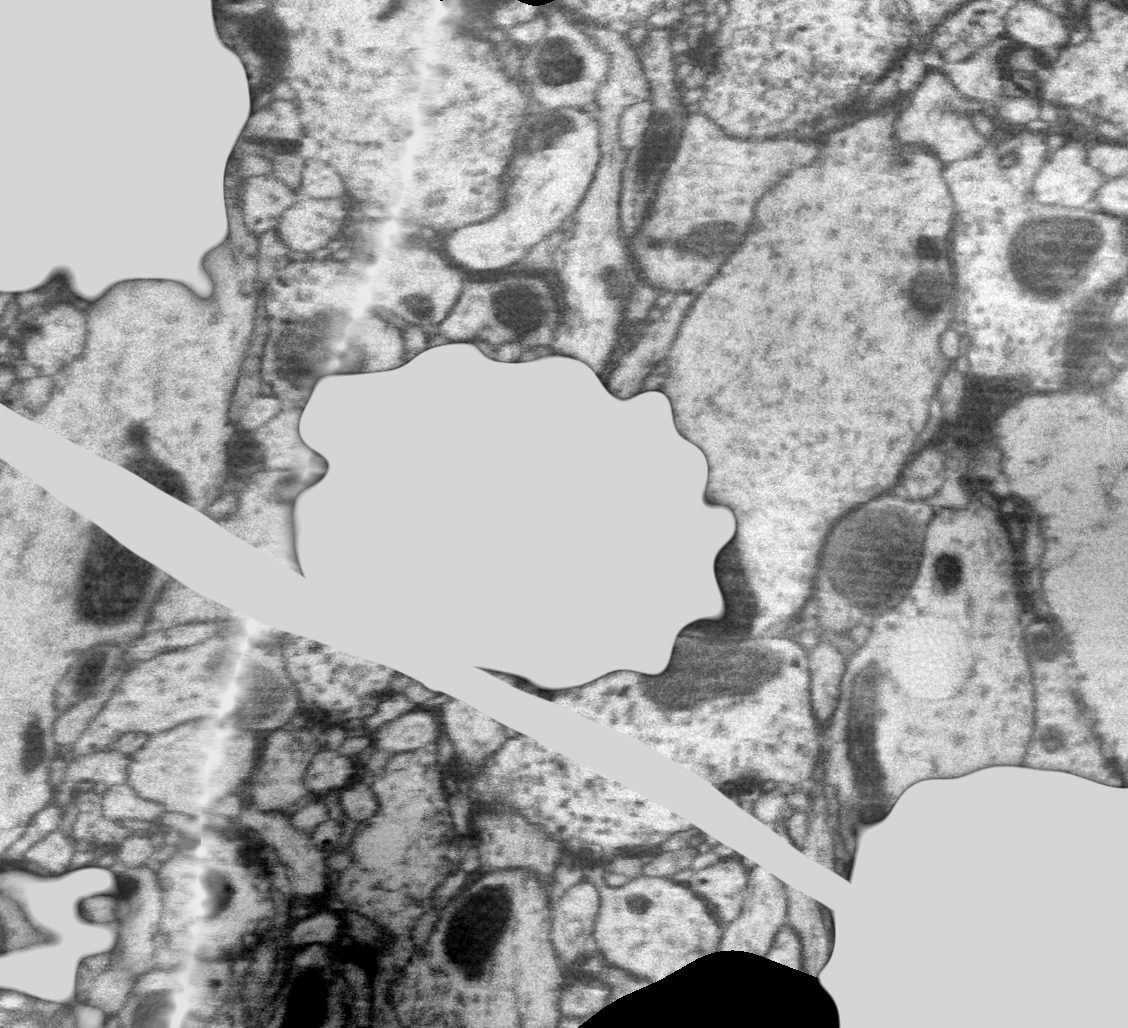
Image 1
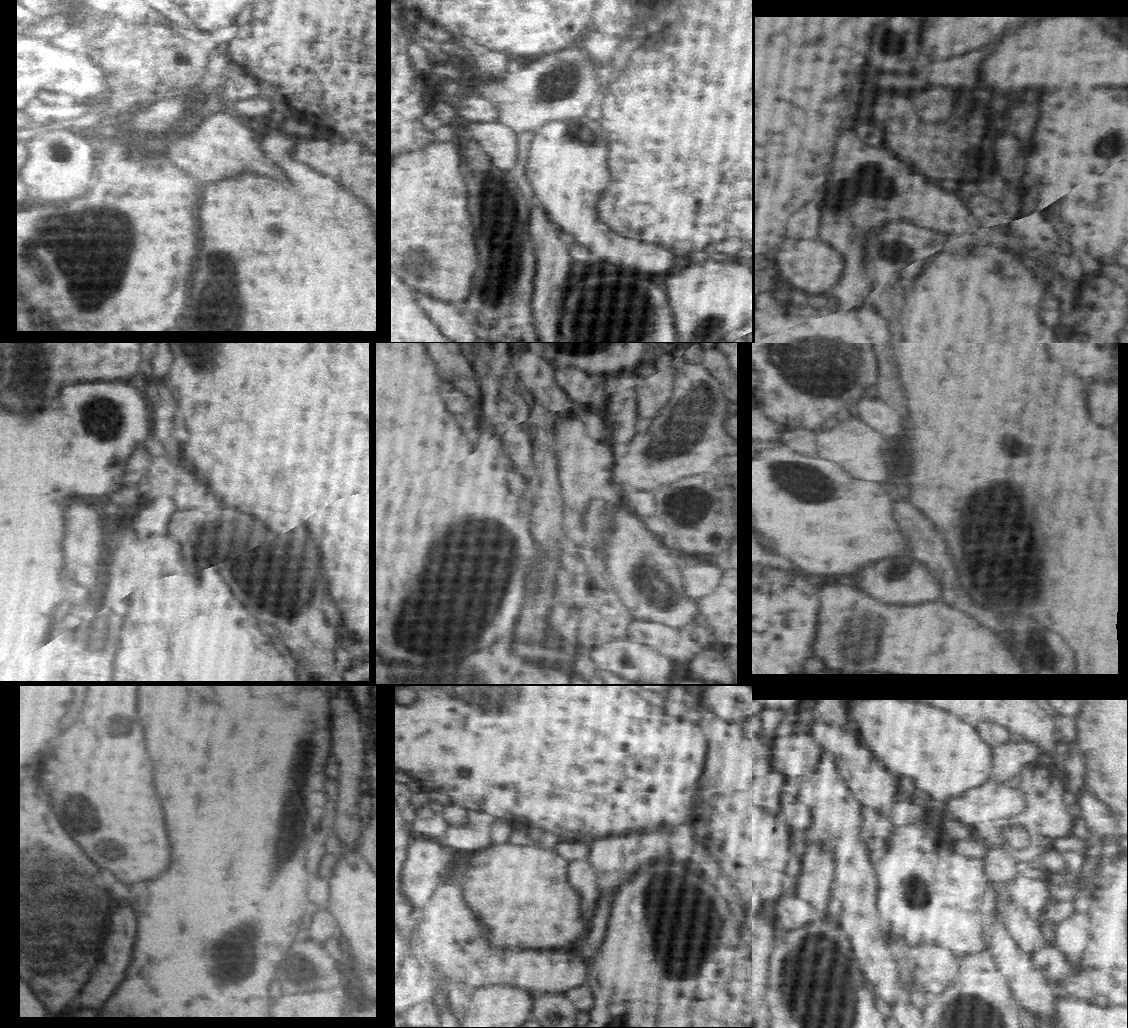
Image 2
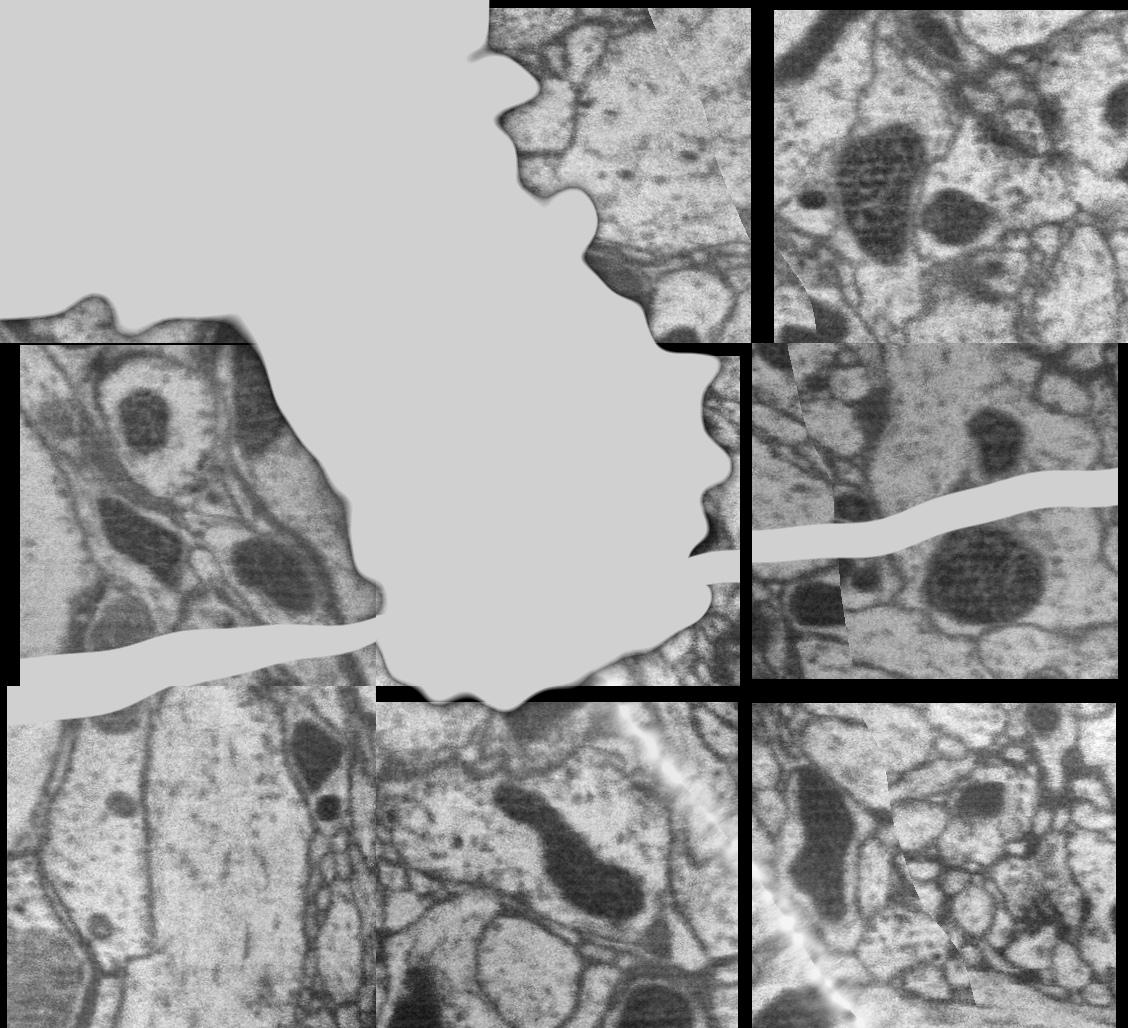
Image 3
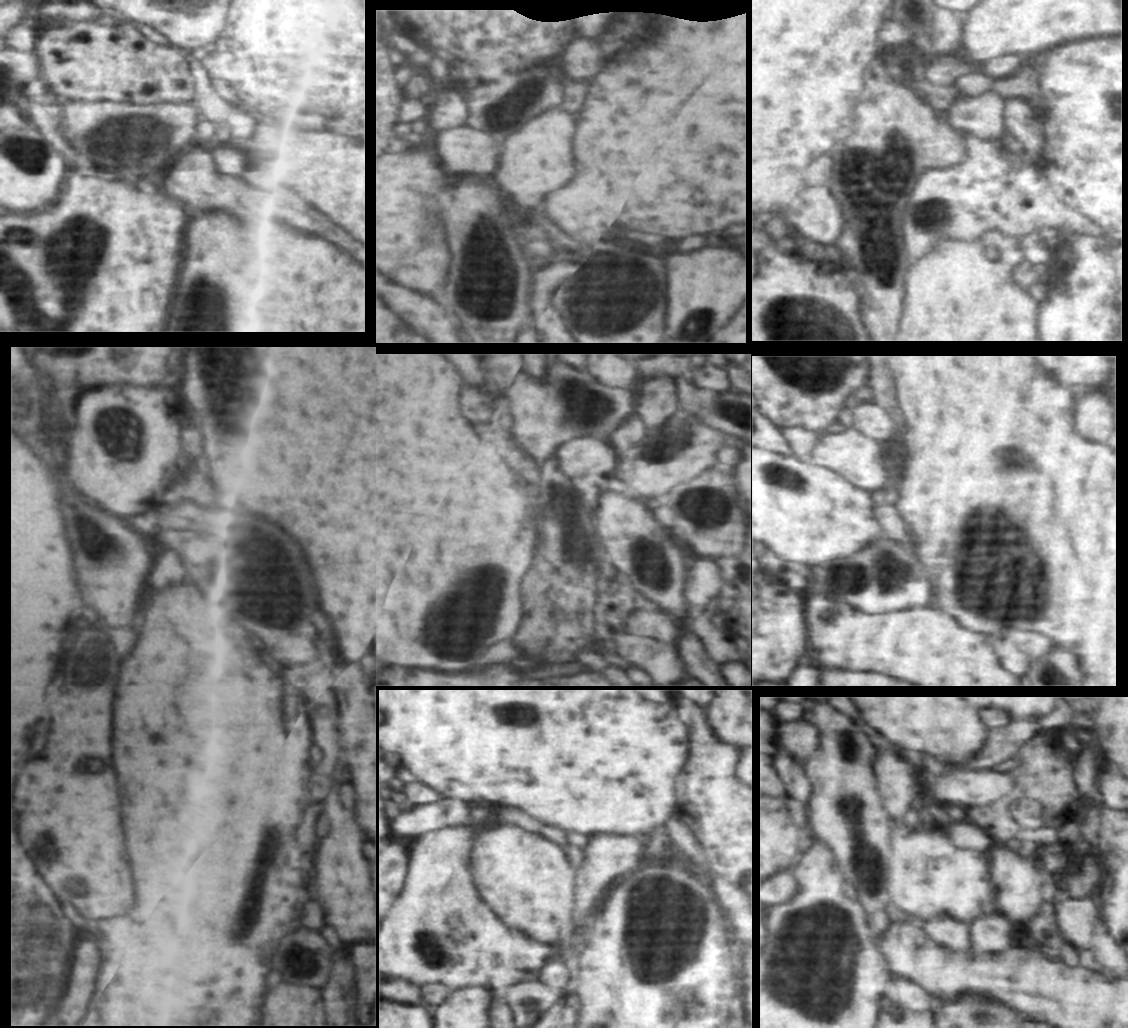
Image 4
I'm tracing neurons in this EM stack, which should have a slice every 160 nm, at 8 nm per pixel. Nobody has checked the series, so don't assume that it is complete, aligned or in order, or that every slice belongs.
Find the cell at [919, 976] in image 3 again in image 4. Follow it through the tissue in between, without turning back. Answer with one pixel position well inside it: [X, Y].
[944, 932]

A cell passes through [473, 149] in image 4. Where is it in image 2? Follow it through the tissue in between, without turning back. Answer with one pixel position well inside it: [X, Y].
[501, 141]

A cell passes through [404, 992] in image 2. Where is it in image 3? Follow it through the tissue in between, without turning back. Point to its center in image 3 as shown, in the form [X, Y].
[437, 1025]

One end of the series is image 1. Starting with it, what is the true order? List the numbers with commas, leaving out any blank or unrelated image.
1, 2, 4, 3

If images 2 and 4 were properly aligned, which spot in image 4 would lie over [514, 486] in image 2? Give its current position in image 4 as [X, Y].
[525, 482]

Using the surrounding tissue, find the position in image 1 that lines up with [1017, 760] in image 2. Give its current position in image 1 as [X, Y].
[109, 770]

